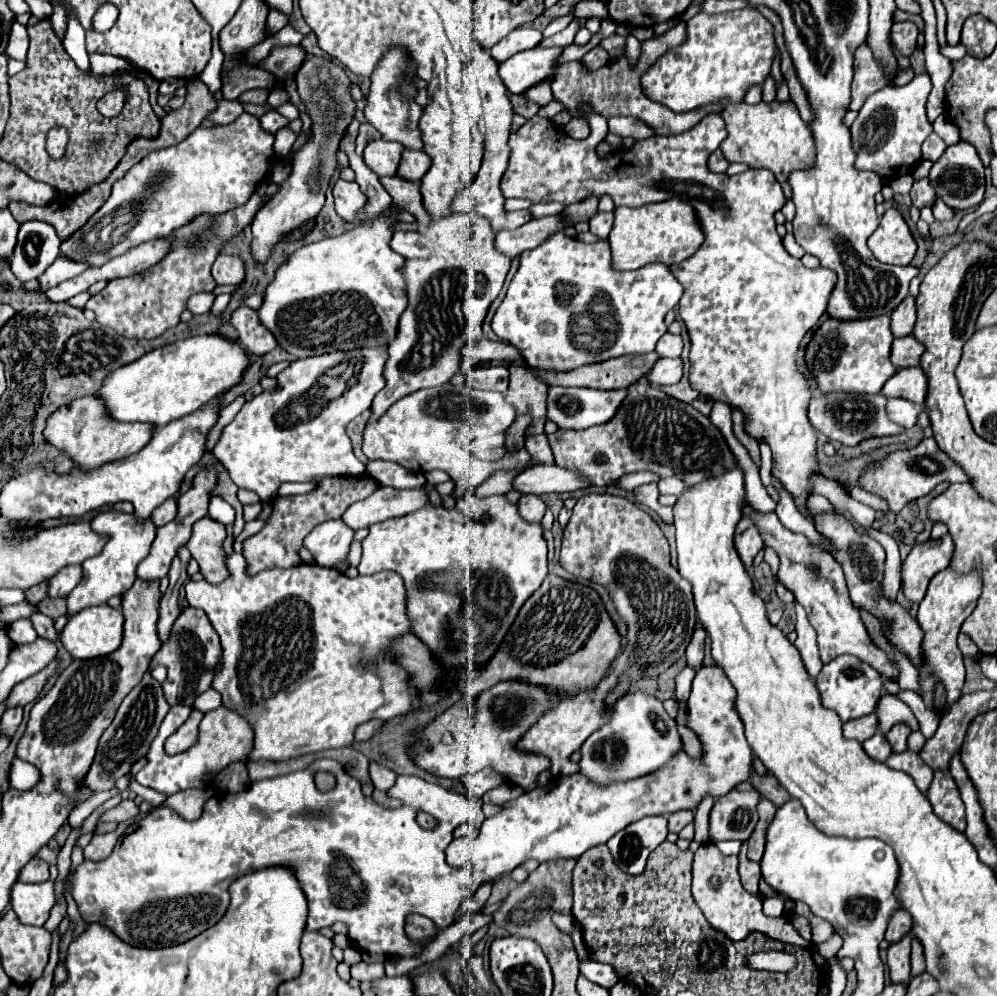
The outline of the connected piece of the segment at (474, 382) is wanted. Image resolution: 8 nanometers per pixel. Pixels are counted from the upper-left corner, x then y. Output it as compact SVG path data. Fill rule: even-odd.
M481 366L481 368L471 370L465 376L465 382L469 388L475 388L475 390L507 392L509 370L505 366Z

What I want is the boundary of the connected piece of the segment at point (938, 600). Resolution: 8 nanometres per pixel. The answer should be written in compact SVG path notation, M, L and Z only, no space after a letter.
M945 568L939 574L931 578L929 590L925 594L925 600L919 604L917 622L921 630L925 632L923 638L923 652L925 652L925 664L919 672L921 686L923 686L923 702L935 710L933 706L933 688L937 682L941 682L947 690L947 706L957 702L961 698L961 688L965 680L965 666L961 652L957 648L957 634L963 624L963 620L973 612L977 606L977 600L981 596L981 574L977 570L971 570L967 574L959 574L953 568Z

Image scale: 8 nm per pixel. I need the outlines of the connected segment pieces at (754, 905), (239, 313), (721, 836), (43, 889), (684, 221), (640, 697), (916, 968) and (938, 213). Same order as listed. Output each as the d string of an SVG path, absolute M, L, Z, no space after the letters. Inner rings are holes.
M711 842L701 844L699 850L695 852L695 860L693 860L693 898L699 904L699 908L703 910L705 918L709 920L709 924L717 930L721 930L723 934L727 934L731 940L745 940L751 932L763 932L765 936L779 940L779 942L787 942L787 944L797 944L797 946L805 946L809 948L811 942L803 940L799 936L799 932L793 928L793 924L787 920L787 916L779 916L779 918L769 918L763 914L763 904L757 896L751 896L739 882L739 874L737 874L737 856L723 856L719 852L719 848ZM711 878L719 878L719 886L715 888L711 884Z
M239 306L231 316L231 324L239 332L239 342L251 354L263 356L277 346L275 336L261 324L261 320L257 316L257 310L253 310L249 306Z
M755 788L749 792L733 790L719 798L709 820L711 840L747 840L759 820L757 804L761 798L763 796Z
M53 880L41 884L17 882L11 890L11 900L13 900L13 910L21 920L21 924L43 926L49 918L51 908L57 902L55 882Z
M669 198L641 208L615 208L615 224L609 234L613 266L617 270L639 270L651 262L663 262L667 266L679 264L695 254L703 240L705 236L695 210L679 198Z
M635 690L617 700L611 720L593 732L581 746L581 774L597 784L611 784L619 780L633 780L661 768L677 750L681 738L677 724L665 712L661 700L655 696Z
M913 938L911 944L911 974L923 974L925 972L925 956L923 956L923 946L919 944L919 940Z
M939 198L935 200L935 204L931 208L933 208L935 220L951 220L953 218L953 210L947 204L943 204Z

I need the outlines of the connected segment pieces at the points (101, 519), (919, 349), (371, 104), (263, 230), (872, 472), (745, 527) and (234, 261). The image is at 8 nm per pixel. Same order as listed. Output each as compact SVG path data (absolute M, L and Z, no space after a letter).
M117 510L99 512L91 520L91 526L95 532L109 534L111 540L105 544L105 548L99 556L83 562L83 580L67 596L67 616L73 616L87 606L107 604L107 600L111 596L121 596L123 592L127 592L131 588L131 582L135 582L137 564L149 554L149 548L155 540L155 526L151 520L147 520L145 524L143 522L139 524L139 520L133 514L125 514L125 512L117 512Z
M905 336L905 338L895 338L893 340L893 348L891 348L891 362L897 368L905 368L905 366L919 366L921 354L925 352L923 344L919 344L913 336Z
M393 48L383 56L379 66L375 68L375 74L371 76L371 92L367 96L367 106L365 106L365 118L369 124L373 124L385 140L395 140L401 142L405 148L421 150L423 140L419 132L419 118L423 108L415 104L415 94L417 88L413 86L415 80L415 68L411 66L411 60L405 50Z
M313 56L301 64L295 76L297 92L305 104L311 118L311 134L305 144L293 152L291 174L279 184L279 194L271 198L253 218L253 258L265 262L271 254L271 248L283 240L285 234L299 228L309 218L315 218L325 204L325 192L333 174L337 172L337 150L339 142L345 136L347 126L355 116L355 100L351 96L351 78L343 66L335 66L323 56Z
M925 438L917 448L903 450L903 452L893 452L887 460L883 460L879 466L871 466L863 478L861 486L867 492L873 492L889 502L889 508L893 514L897 514L905 504L911 500L917 500L921 496L927 496L937 484L941 482L967 482L967 474L959 464L955 464L943 450L939 450L937 442L933 438Z
M745 514L737 528L735 528L735 550L741 558L741 562L745 564L745 568L751 572L751 564L753 564L753 558L757 556L757 552L763 548L763 538L757 530L757 522L753 516Z
M219 254L211 272L217 284L241 284L245 280L245 264L239 256Z

